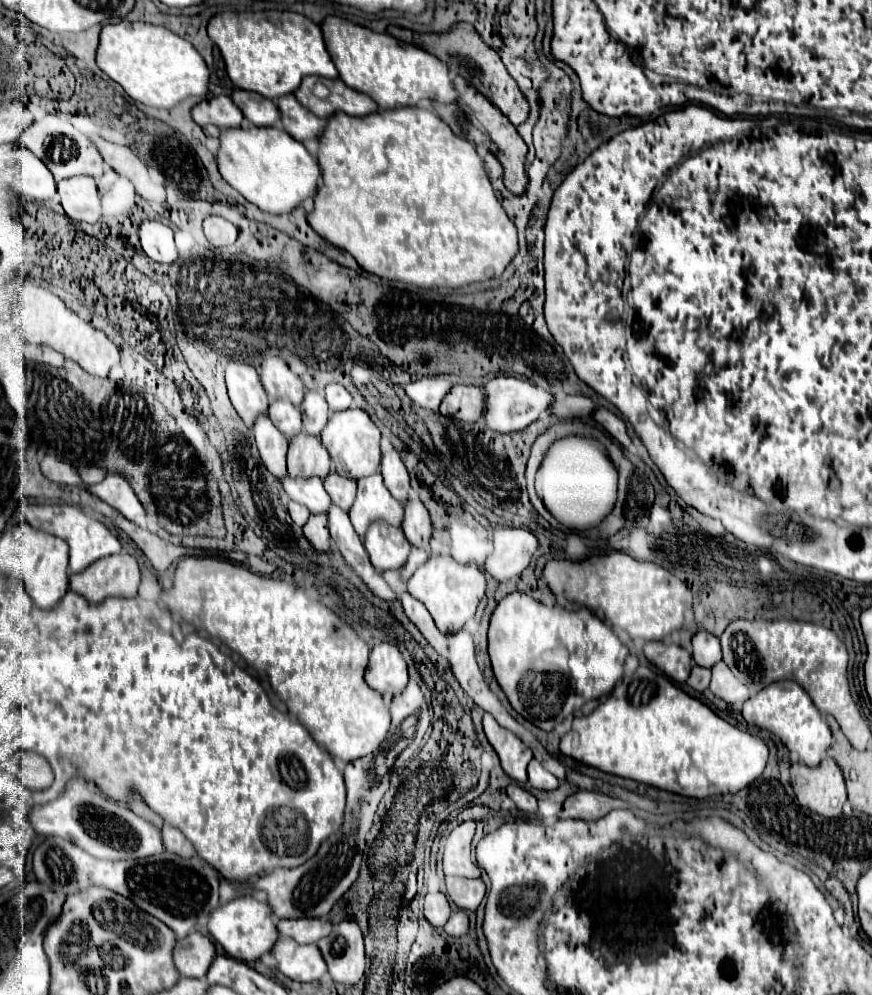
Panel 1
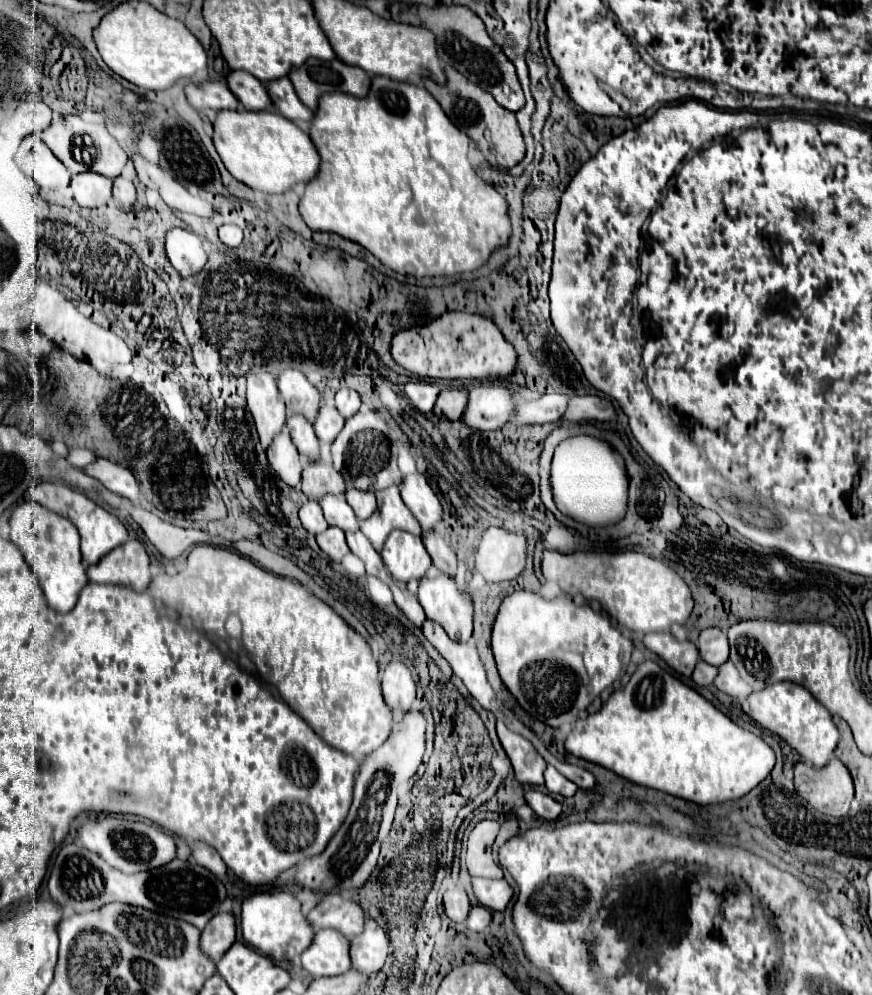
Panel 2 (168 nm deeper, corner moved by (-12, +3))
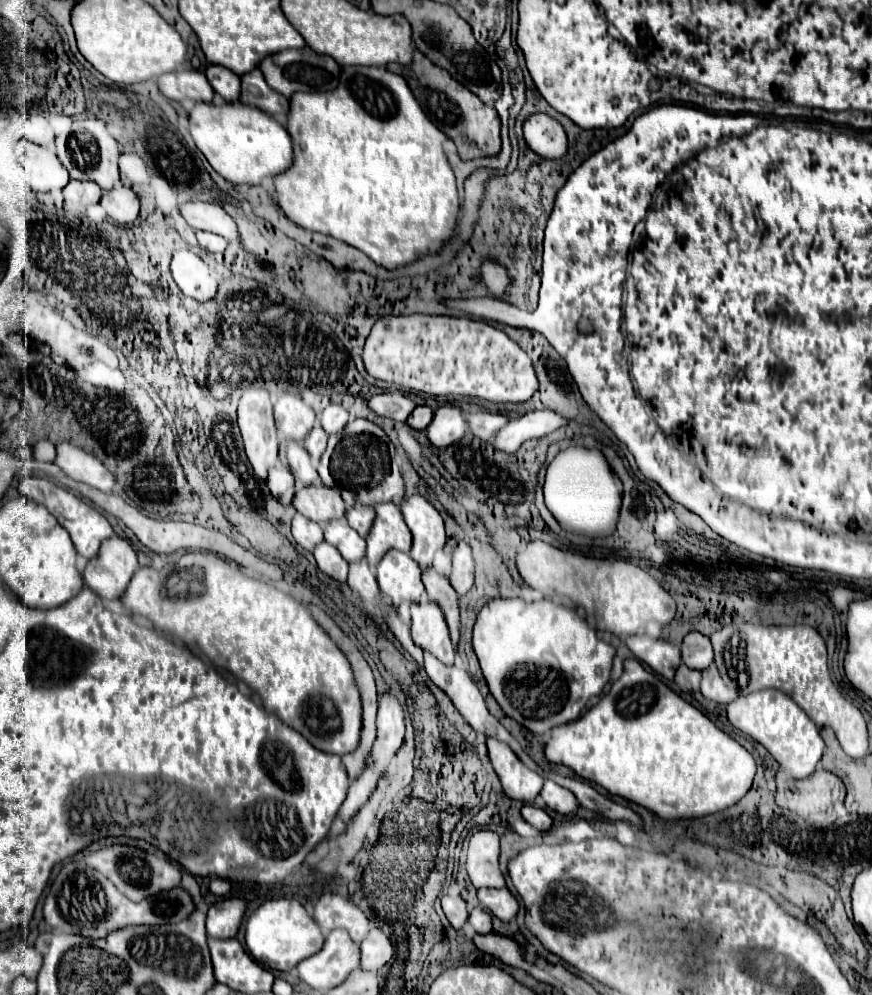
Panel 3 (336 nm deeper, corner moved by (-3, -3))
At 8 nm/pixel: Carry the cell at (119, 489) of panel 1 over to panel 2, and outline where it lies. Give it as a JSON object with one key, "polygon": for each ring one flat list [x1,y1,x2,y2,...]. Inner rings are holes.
{"polygon":[[97,457,95,463,85,467,85,473,99,479,109,491,113,491,117,495,123,495,133,505,139,505,141,491,139,491,139,485,137,485,131,469,127,469,127,467,119,465,119,463,113,463,109,459]]}

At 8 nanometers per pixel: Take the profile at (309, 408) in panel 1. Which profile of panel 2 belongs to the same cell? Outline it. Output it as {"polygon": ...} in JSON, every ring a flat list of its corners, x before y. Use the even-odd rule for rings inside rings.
{"polygon":[[323,403,319,407,313,427,315,427,315,433,321,443,333,443,335,437,339,435,339,431,343,429,343,423,345,423,345,419,339,415,339,411,333,405]]}

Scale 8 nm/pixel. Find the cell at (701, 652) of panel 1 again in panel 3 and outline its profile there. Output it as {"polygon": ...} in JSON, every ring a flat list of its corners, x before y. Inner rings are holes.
{"polygon":[[692,631,682,641,682,661,698,671,706,669,714,661,710,639,698,631]]}

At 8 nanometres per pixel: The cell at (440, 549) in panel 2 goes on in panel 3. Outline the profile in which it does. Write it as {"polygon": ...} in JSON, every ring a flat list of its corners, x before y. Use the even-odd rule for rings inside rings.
{"polygon":[[432,571,424,573,424,585,426,585,426,593,428,599,432,603,438,603,438,607,442,607,442,613,446,617,448,629,450,629,450,639,454,645,458,645,460,639,460,613,458,613,458,595,450,585,438,585,436,575,432,579]]}

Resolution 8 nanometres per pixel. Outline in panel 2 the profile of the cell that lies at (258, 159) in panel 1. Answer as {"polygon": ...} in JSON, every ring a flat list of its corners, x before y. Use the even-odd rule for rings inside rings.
{"polygon":[[219,111,213,127,213,143,227,171,251,189,283,195,297,183,315,179,319,173,321,157,311,137,275,111]]}

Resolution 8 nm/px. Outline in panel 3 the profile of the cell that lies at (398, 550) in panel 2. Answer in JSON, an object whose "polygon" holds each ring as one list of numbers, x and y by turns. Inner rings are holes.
{"polygon":[[388,551,380,561,378,569,378,585,382,595,390,597,392,605,398,607,402,601,418,603,424,585,420,579,420,567,408,553,402,551]]}

